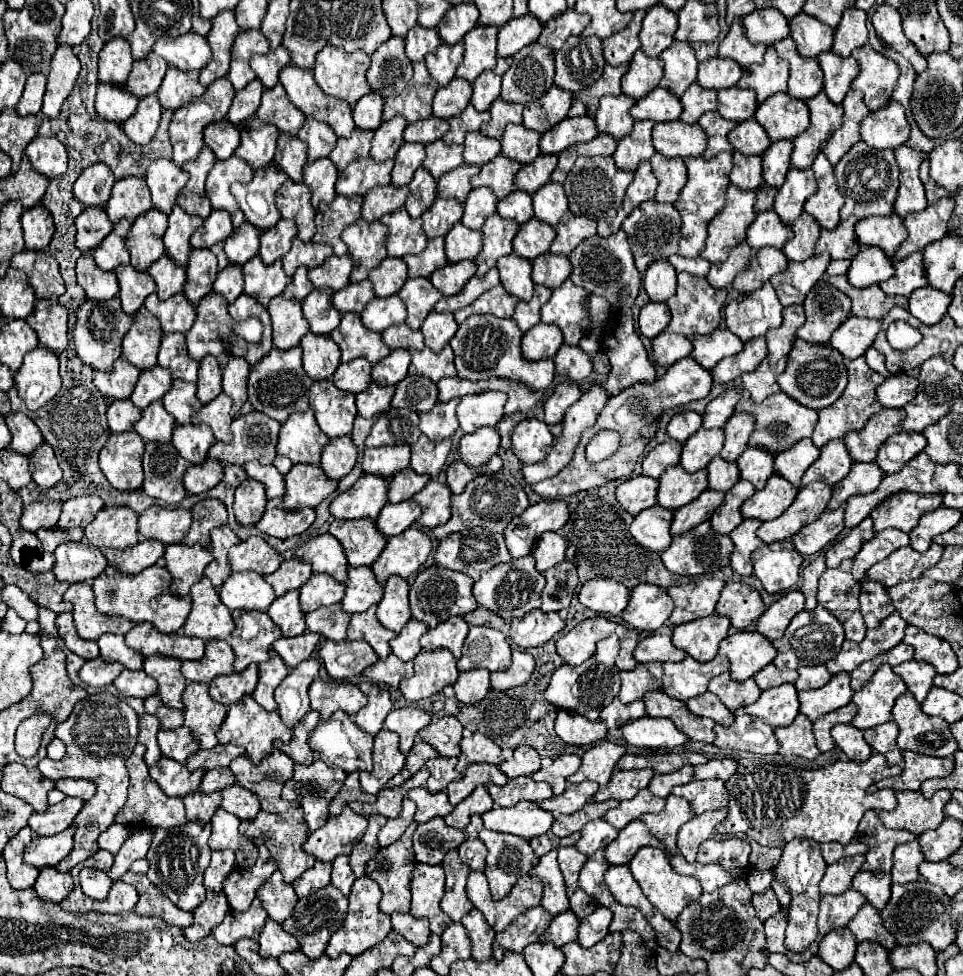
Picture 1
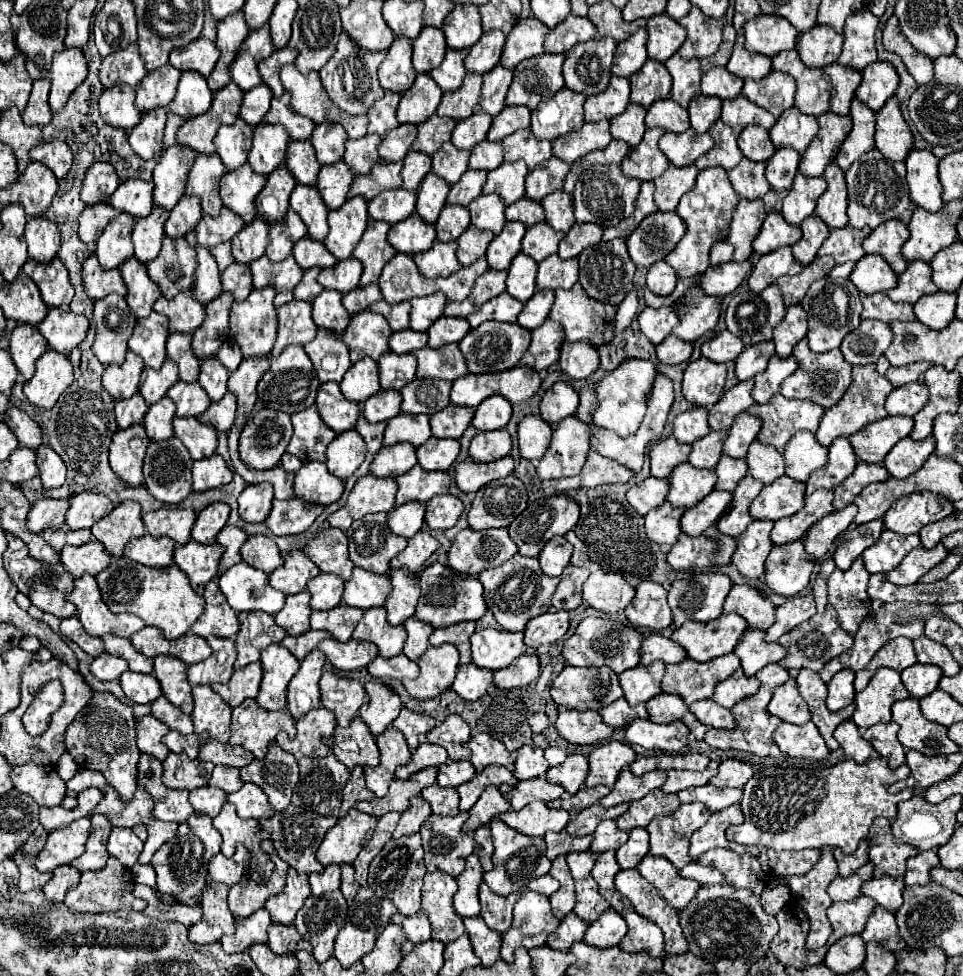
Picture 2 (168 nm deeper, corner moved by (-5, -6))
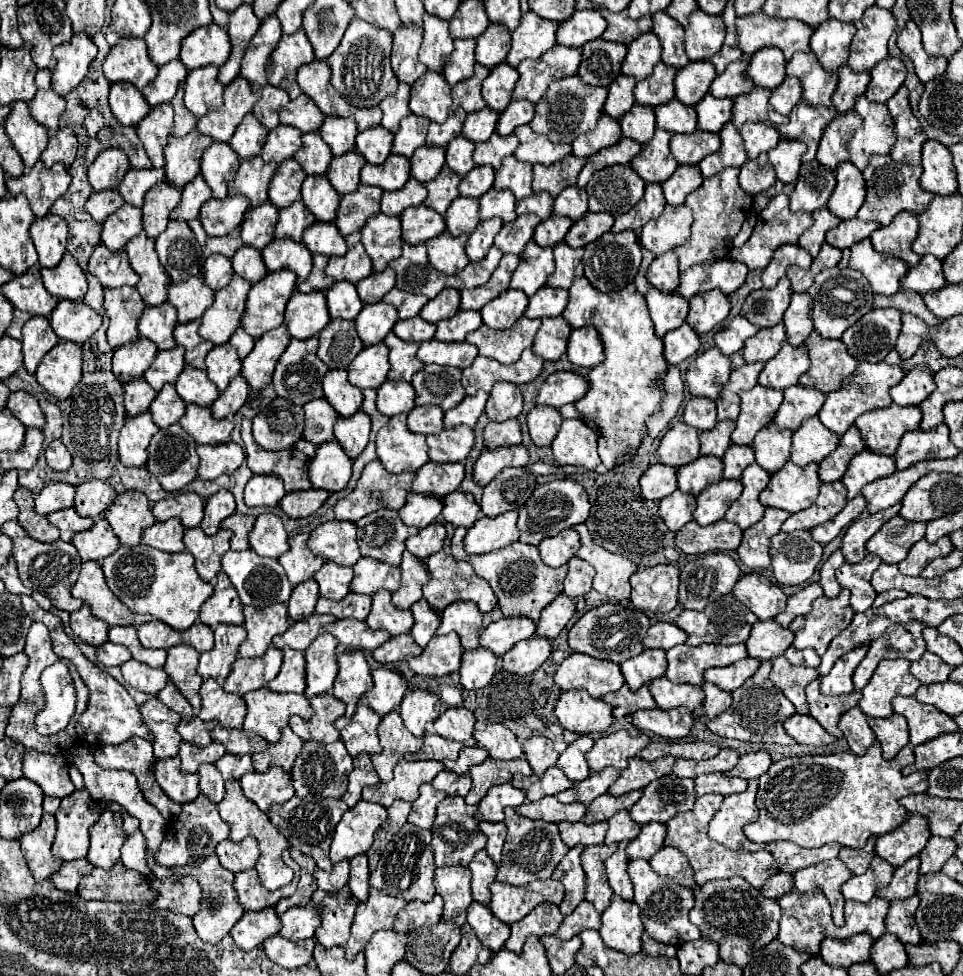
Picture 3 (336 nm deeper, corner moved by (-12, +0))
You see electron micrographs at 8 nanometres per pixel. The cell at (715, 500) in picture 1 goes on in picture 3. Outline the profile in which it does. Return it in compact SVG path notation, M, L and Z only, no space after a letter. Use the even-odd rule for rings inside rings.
M722 479L714 485L708 485L700 495L696 495L698 507L694 511L694 519L700 525L710 525L714 521L724 519L732 501L736 501L742 493L742 483L732 479Z

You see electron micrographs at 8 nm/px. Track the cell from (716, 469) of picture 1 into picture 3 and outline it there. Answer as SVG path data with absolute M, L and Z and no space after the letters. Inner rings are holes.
M730 445L722 457L724 461L724 477L740 479L742 471L754 461L754 449L750 445Z

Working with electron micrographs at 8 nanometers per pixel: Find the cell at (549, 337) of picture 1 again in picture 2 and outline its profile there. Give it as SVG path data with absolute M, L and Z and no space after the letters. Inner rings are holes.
M547 319L541 327L533 329L531 335L533 335L531 345L523 359L519 361L519 365L533 367L535 371L545 371L549 365L559 361L559 349L565 341L563 327L557 321Z

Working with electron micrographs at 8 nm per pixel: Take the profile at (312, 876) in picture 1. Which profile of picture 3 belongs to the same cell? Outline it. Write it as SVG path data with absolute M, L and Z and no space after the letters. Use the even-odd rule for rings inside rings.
M348 861L336 863L332 867L332 871L322 871L318 867L314 869L318 889L322 889L322 891L340 891L348 883L348 875L350 875L350 863Z

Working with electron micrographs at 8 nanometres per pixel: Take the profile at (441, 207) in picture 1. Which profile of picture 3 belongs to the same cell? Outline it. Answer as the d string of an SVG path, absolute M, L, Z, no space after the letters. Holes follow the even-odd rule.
M456 197L456 201L452 201L452 205L446 211L446 225L448 231L456 237L460 235L470 235L476 225L480 223L480 215L478 215L478 199L472 197Z

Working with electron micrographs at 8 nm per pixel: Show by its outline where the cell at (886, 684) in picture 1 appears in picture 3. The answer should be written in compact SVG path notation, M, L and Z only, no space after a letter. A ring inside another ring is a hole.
M908 659L880 661L872 679L862 689L862 699L858 703L866 717L892 717L892 699L896 695L914 695L920 681L908 671Z

